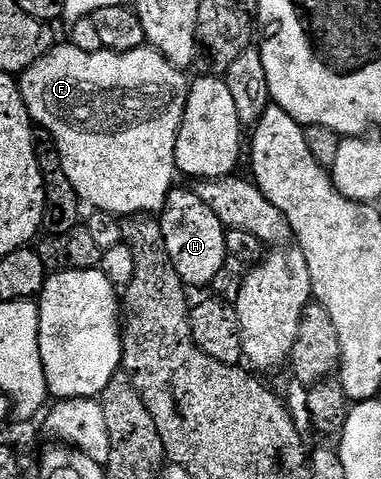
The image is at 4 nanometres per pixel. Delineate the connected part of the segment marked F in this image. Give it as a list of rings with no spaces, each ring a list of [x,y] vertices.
[[[63,42],[25,69],[17,83],[32,121],[53,138],[65,178],[73,182],[80,201],[84,205],[92,204],[90,207],[100,212],[130,218],[162,212],[165,198],[176,187],[177,134],[191,93],[187,75],[150,46],[128,52],[86,52]]]

